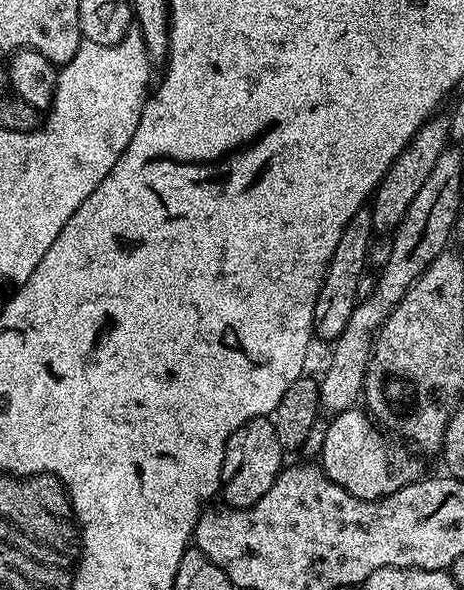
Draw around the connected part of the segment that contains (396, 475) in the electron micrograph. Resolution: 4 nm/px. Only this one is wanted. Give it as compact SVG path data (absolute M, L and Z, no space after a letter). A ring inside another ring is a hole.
M365 410L342 411L329 422L326 436L322 439L320 466L329 479L336 481L336 485L348 493L361 499L382 499L423 478L422 463L417 459L419 456L401 442L385 443L381 435L383 432Z

